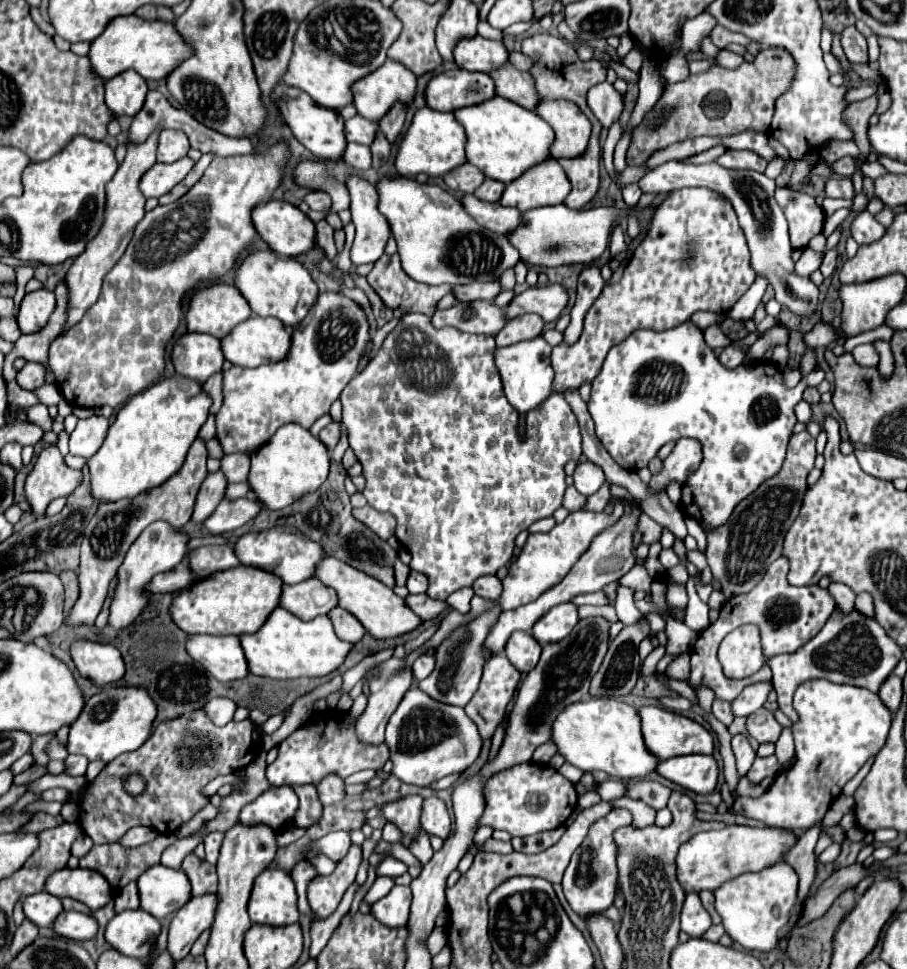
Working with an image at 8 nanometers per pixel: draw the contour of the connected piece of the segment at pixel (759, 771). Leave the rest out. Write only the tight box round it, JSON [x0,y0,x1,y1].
[748,755,780,785]

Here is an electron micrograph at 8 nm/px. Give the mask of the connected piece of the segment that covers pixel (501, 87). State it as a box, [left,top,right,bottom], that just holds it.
[488,61,538,109]

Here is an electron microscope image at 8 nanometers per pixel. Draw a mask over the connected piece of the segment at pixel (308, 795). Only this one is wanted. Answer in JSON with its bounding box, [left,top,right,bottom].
[294,785,322,829]

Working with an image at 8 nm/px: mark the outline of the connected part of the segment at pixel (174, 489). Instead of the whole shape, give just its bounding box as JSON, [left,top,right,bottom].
[68,437,206,625]

